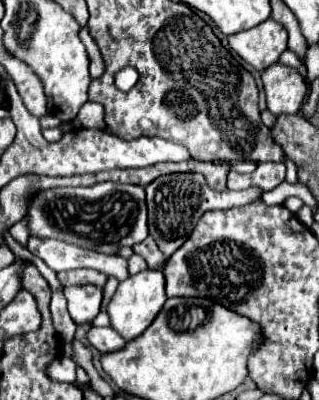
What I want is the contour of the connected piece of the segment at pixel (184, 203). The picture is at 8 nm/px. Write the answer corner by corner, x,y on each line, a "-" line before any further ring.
172,173
162,175
154,179
150,185
146,185
146,203
148,203
148,229
150,235
156,239
160,251
164,251
166,257
170,257
176,249
184,245
184,241
190,237
196,221
212,209
232,209
240,205
248,205
248,201
256,201
256,197
262,197
262,187
250,187
244,191
214,191
206,185
206,179
200,173

